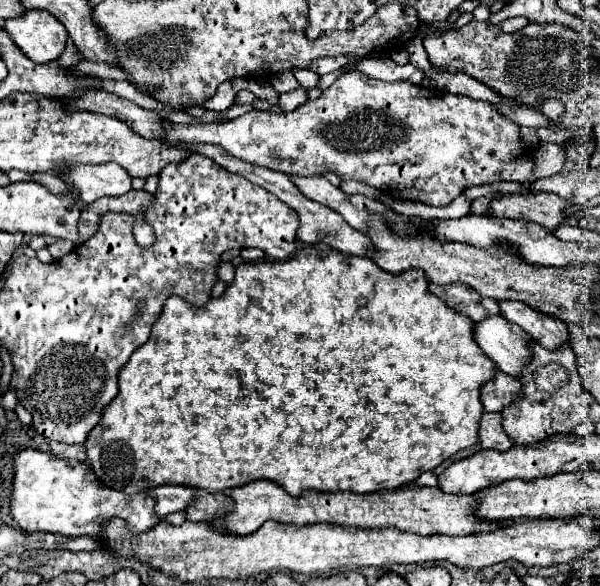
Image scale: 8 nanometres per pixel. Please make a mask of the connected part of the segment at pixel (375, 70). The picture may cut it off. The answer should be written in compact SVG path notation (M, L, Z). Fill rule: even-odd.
M372 56L372 58L364 58L360 60L360 64L356 64L358 70L362 70L364 74L372 76L372 78L380 78L386 82L396 82L396 80L408 80L408 82L420 82L422 80L422 70L418 70L412 64L406 66L398 66L392 62L390 56Z

